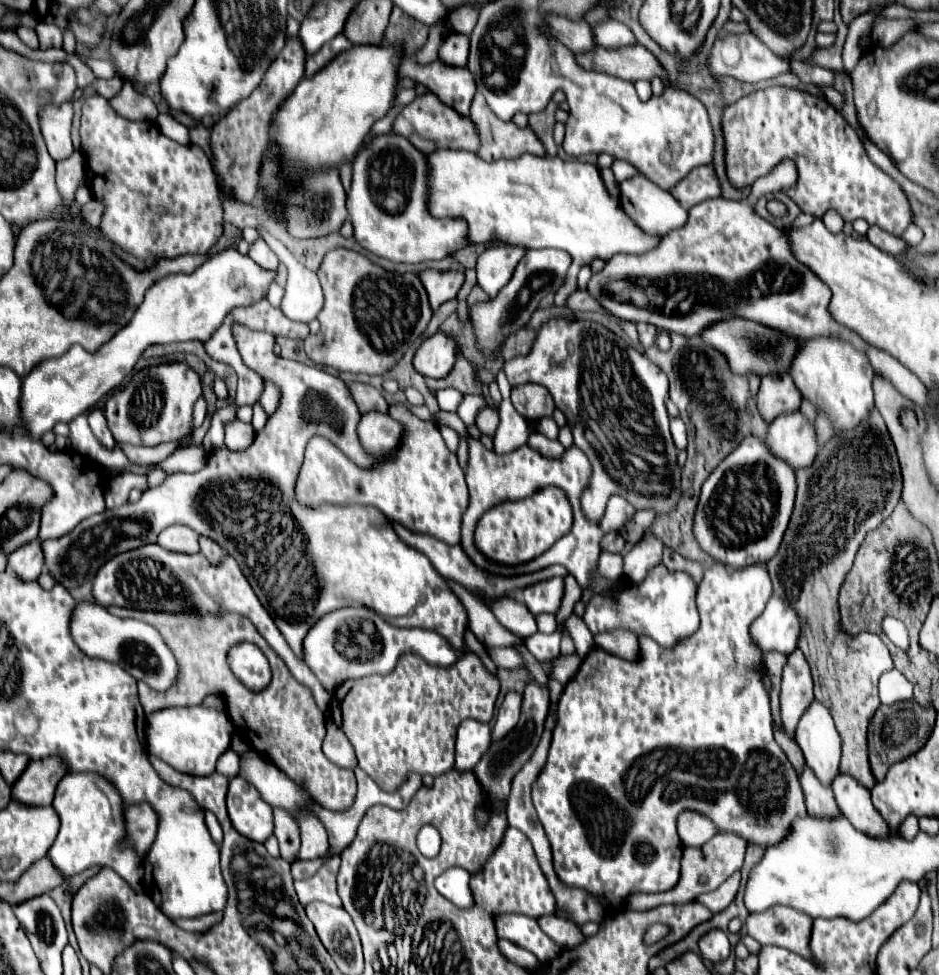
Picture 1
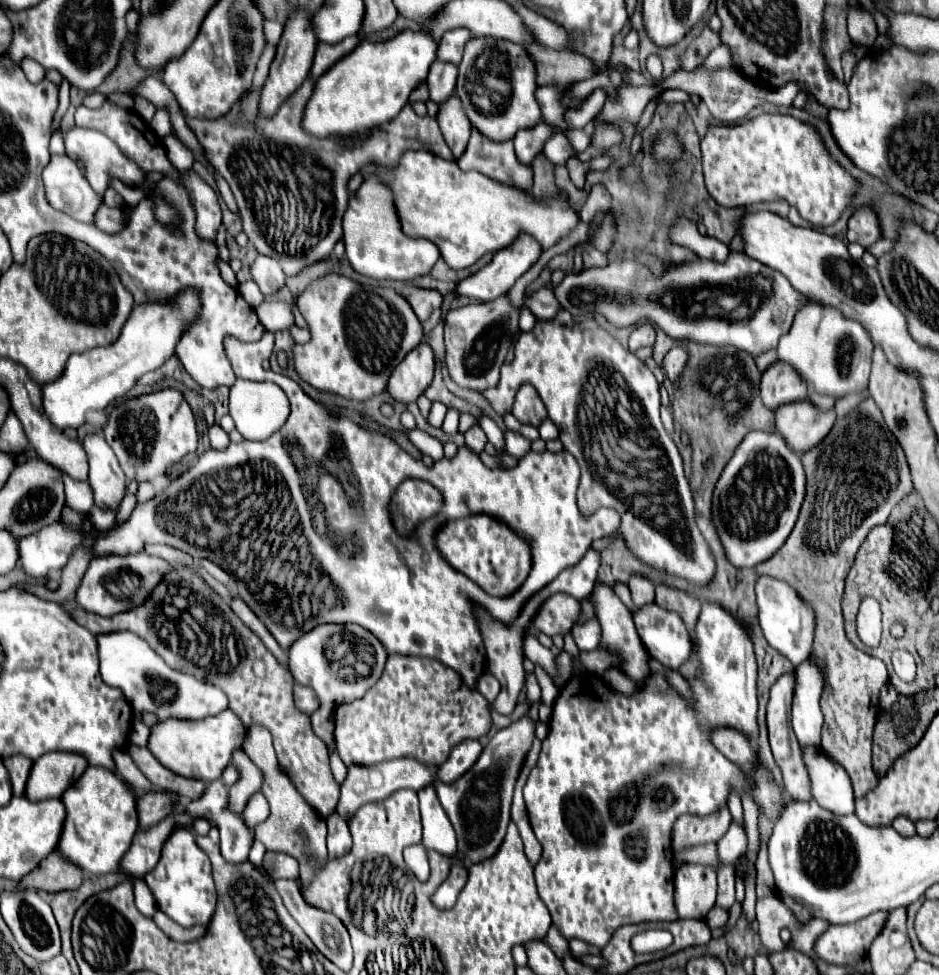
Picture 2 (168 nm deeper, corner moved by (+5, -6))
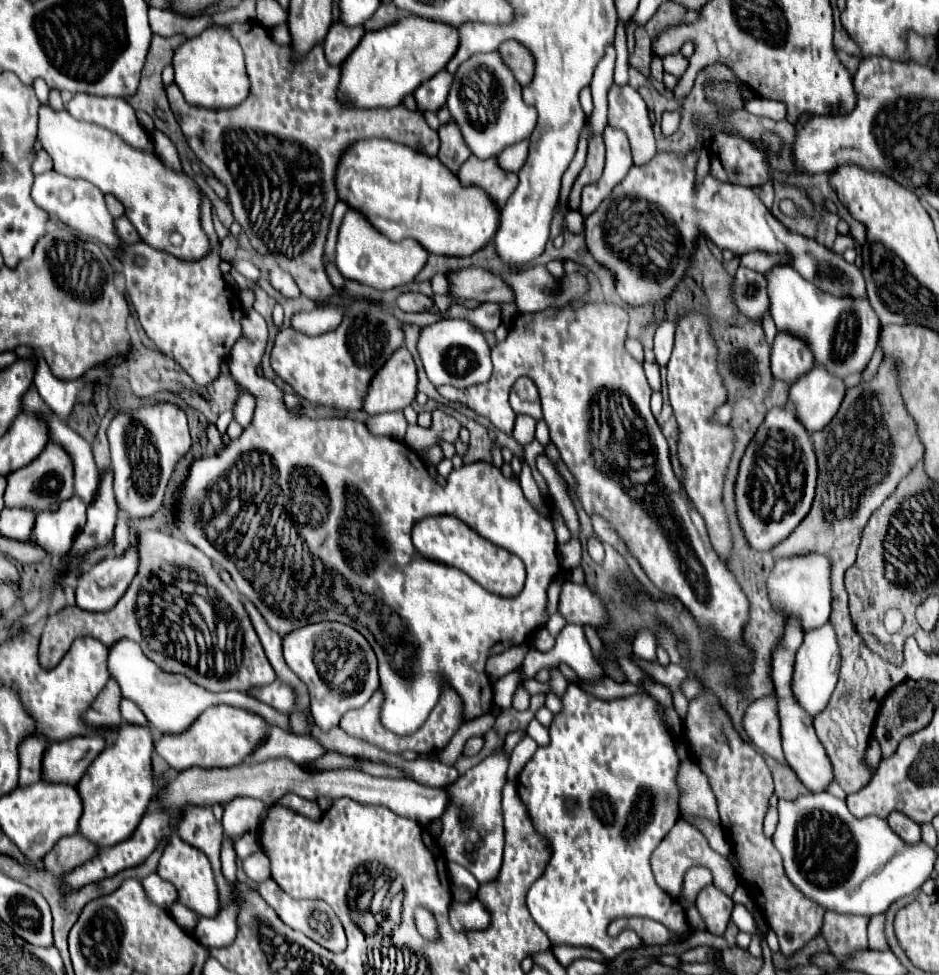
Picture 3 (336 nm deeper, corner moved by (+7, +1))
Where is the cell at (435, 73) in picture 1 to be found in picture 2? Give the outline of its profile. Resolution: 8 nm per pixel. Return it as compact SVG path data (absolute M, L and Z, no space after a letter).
M452 96L452 100L446 100L446 104L440 104L438 124L448 148L452 150L454 160L458 160L468 146L472 130L470 122L466 120L466 114L462 112L462 106L458 104L458 96Z

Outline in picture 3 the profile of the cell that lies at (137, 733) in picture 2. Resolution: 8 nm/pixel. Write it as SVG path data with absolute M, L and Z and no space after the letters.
M122 723L114 745L114 749L104 749L92 761L92 765L86 769L84 777L76 785L84 805L82 817L78 821L78 833L90 839L96 847L110 847L128 839L140 823L140 817L144 815L148 803L154 799L150 763L154 745L150 729L142 725Z

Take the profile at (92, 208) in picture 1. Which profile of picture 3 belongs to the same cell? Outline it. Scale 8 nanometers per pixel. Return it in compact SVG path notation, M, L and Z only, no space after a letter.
M124 215L116 217L114 225L116 225L116 233L120 233L120 241L124 241L124 243L136 243L140 239L138 233L136 233L136 229L134 229L134 225Z

